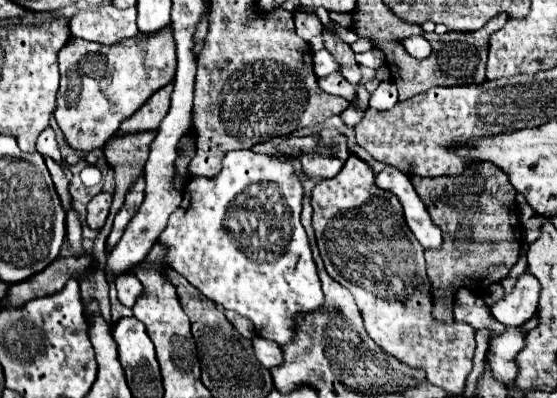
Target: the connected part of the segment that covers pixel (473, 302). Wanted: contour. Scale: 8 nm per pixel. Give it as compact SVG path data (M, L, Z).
M458 288L454 294L454 318L470 322L474 330L490 328L492 336L502 332L502 328L498 328L498 322L490 316L484 300L468 288Z

